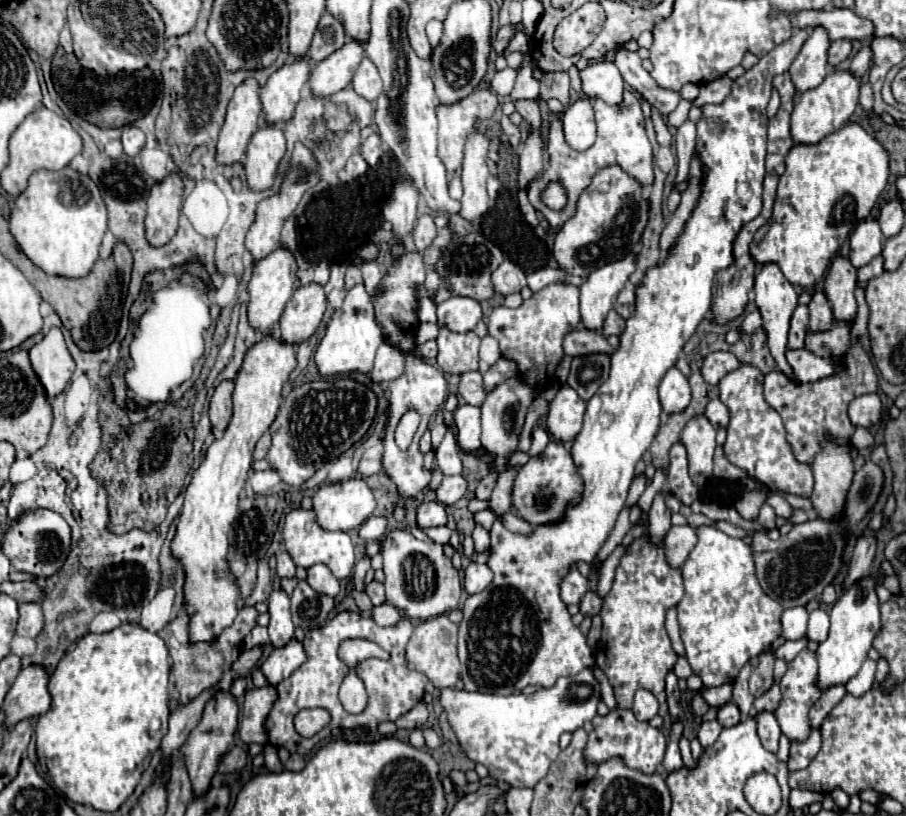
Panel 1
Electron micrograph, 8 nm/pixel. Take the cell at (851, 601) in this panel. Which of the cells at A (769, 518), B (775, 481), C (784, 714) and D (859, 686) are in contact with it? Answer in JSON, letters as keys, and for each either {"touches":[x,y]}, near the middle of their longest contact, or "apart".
{"A":"apart","B":"apart","C":{"touches":[817,671]},"D":{"touches":[857,671]}}

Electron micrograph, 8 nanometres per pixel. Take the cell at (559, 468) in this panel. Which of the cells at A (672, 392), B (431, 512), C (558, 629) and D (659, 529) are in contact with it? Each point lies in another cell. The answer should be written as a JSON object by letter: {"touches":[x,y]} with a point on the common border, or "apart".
{"A":"apart","B":"apart","C":{"touches":[572,504]},"D":"apart"}

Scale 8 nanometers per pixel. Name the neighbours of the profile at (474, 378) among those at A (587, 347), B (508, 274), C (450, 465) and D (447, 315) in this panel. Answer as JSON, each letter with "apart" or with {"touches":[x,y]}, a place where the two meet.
{"A":"apart","B":"apart","C":"apart","D":"apart"}

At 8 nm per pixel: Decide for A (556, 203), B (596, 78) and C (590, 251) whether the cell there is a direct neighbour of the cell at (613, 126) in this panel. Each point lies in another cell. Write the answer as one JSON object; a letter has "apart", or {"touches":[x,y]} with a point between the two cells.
{"A":{"touches":[562,187]},"B":{"touches":[611,104]},"C":{"touches":[590,182]}}

